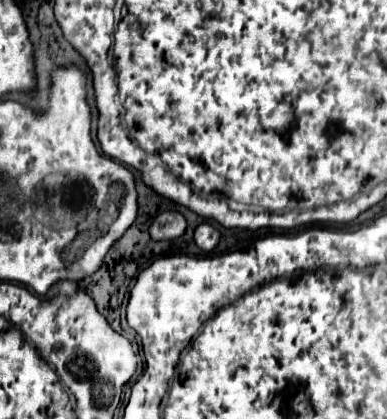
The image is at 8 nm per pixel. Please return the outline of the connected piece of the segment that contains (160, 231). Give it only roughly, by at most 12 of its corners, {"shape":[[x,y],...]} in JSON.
{"shape":[[177,211],[157,215],[149,227],[155,241],[185,233],[185,217]]}

